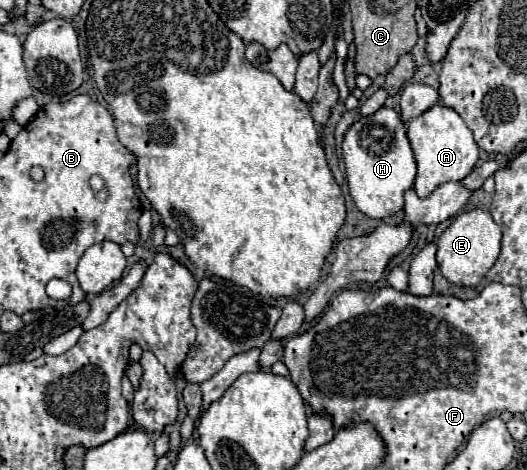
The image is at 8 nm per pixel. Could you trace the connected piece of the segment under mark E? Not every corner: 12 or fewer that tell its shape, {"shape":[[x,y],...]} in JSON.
{"shape":[[469,210],[437,238],[455,286],[477,286],[501,252],[489,212]]}

